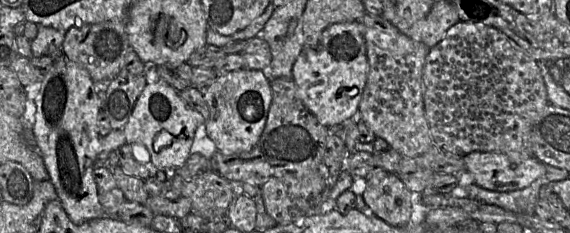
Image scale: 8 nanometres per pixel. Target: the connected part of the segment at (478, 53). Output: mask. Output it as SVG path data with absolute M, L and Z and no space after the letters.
M459 21L451 26L442 40L430 48L423 70L423 98L426 119L429 124L433 145L442 150L459 155L470 152L517 152L521 155L532 156L530 149L530 134L536 120L549 104L545 82L540 70L540 63L530 58L515 42L498 29L481 24Z

